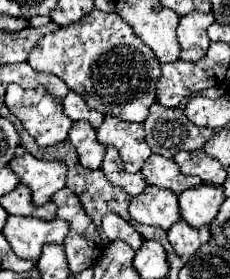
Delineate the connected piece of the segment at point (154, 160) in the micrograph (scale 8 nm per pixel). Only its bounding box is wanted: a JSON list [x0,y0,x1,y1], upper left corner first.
[142,154,202,194]

